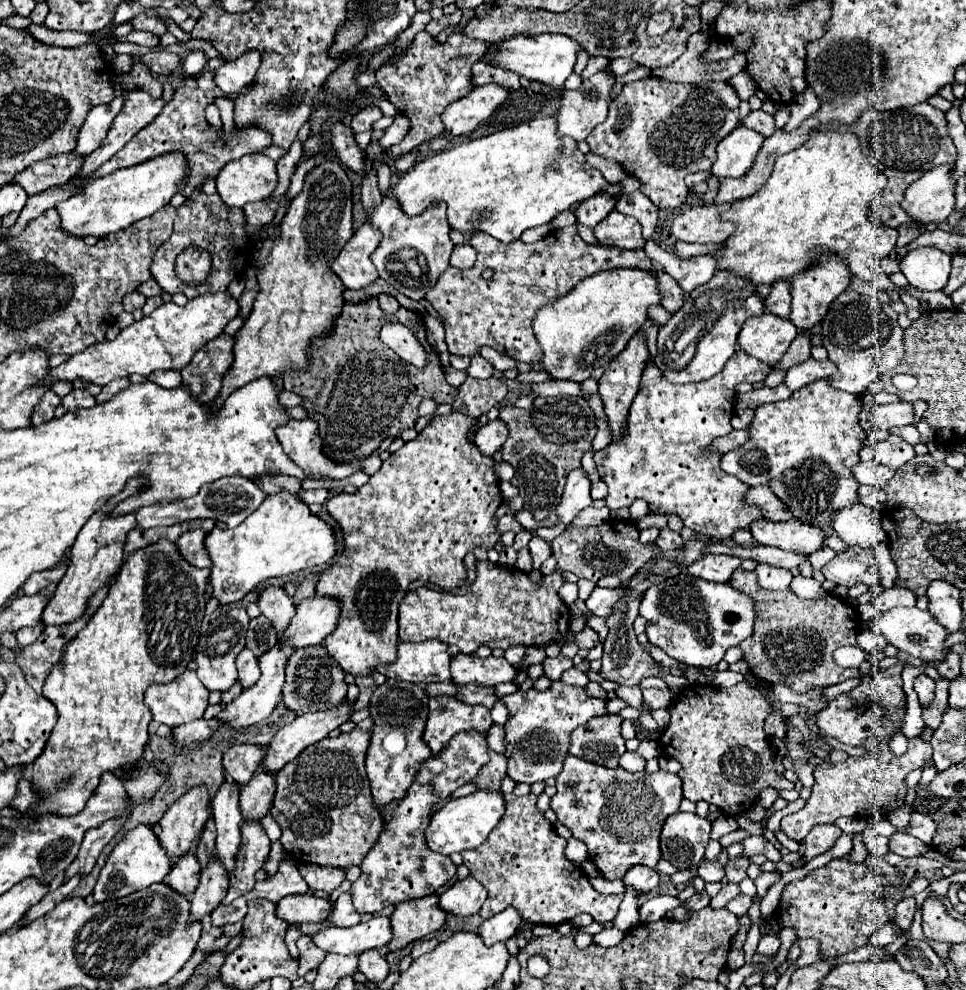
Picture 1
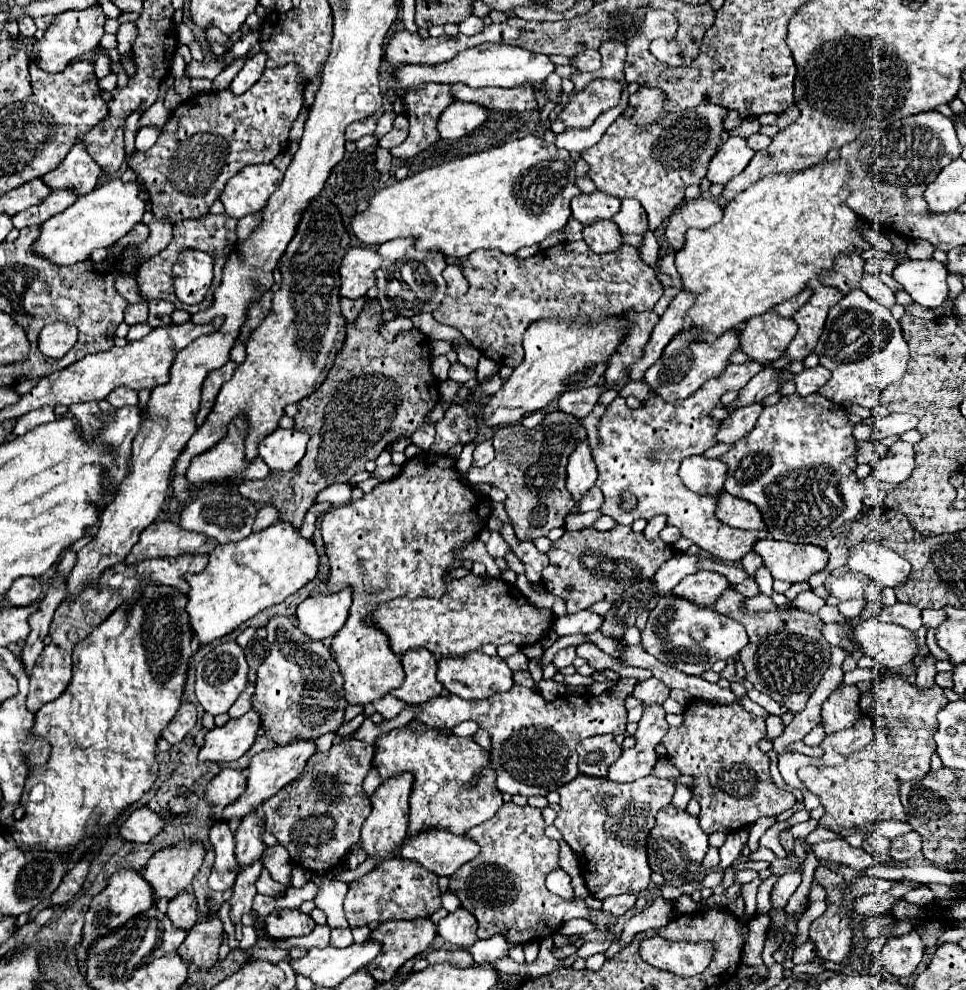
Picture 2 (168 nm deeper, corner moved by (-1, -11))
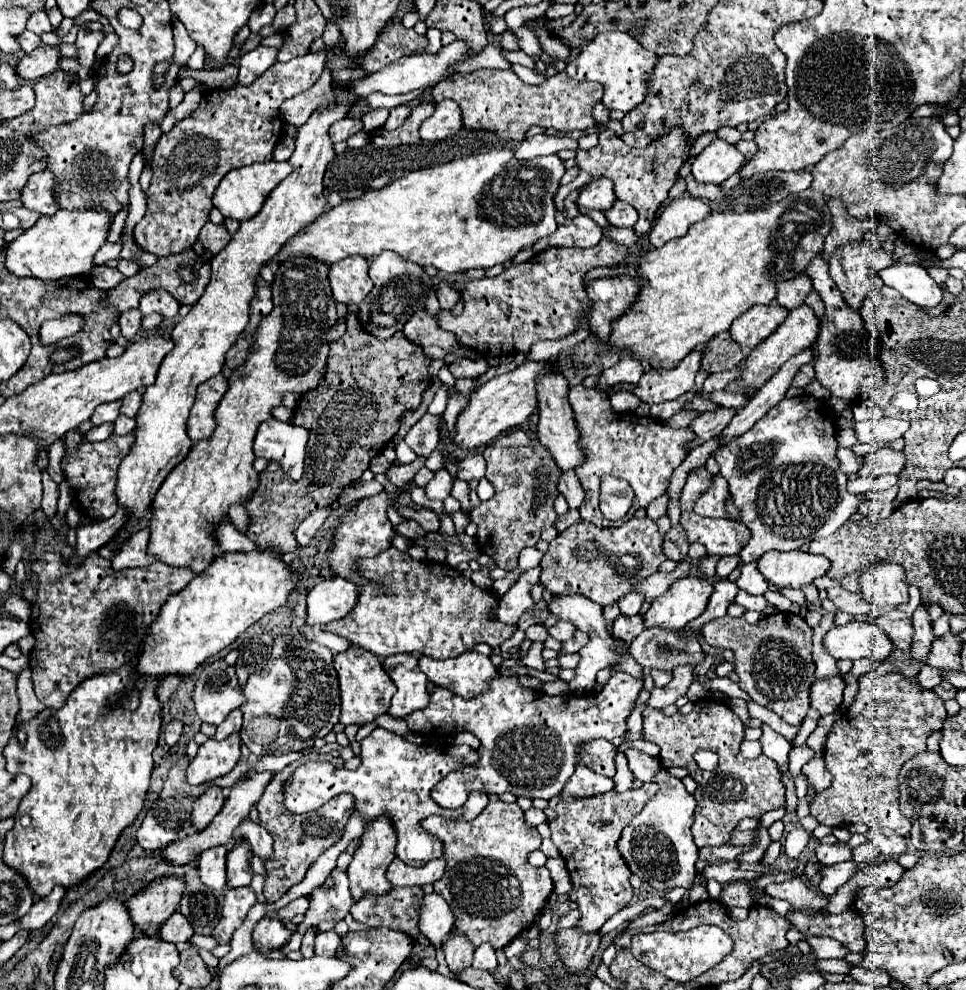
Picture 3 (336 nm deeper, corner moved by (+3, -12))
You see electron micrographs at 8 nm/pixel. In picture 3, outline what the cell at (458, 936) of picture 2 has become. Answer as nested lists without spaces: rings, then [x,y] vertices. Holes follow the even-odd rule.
[[[449,934],[447,942],[443,944],[443,954],[445,954],[445,962],[447,962],[449,970],[453,974],[459,974],[461,970],[471,966],[473,946],[469,944],[469,940],[465,940],[465,936]]]

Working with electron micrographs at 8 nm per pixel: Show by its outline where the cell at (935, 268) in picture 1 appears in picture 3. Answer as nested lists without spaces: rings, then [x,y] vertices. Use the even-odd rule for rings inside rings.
[[[893,264],[879,272],[885,286],[895,288],[903,298],[923,308],[935,308],[941,298],[941,286],[919,264]]]

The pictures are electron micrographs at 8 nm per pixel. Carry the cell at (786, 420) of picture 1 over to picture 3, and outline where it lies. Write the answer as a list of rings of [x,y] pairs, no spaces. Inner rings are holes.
[[[807,394],[781,400],[749,432],[745,432],[745,436],[733,440],[729,448],[721,448],[715,460],[721,466],[721,476],[729,482],[735,506],[741,510],[741,522],[751,532],[749,542],[739,552],[741,566],[757,562],[769,550],[801,550],[815,538],[831,536],[849,520],[863,500],[861,494],[849,494],[845,488],[847,476],[841,472],[837,460],[833,408]]]

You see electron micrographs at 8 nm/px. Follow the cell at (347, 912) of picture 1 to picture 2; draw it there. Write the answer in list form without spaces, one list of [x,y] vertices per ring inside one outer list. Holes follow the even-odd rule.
[[[333,929],[331,931],[331,945],[333,947],[349,947],[353,943],[353,935],[351,935],[351,929]]]

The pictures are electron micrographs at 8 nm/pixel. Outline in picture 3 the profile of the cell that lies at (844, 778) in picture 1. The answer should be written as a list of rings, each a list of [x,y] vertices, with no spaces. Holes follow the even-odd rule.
[[[875,672],[865,674],[863,678],[859,678],[859,692],[853,700],[853,704],[849,706],[847,714],[835,722],[827,742],[825,742],[825,766],[827,770],[833,774],[833,784],[819,792],[813,802],[811,802],[811,816],[825,826],[849,826],[855,822],[863,822],[869,828],[891,828],[901,836],[907,836],[911,830],[911,824],[905,816],[901,816],[899,812],[899,770],[901,766],[911,760],[917,752],[925,750],[925,740],[933,734],[939,732],[943,728],[943,720],[947,718],[943,700],[939,696],[935,696],[935,692],[931,690],[919,690],[919,688],[911,688],[911,690],[901,690],[897,688],[899,684],[899,676],[897,674],[885,674],[879,676]],[[869,768],[875,770],[877,776],[869,774]]]

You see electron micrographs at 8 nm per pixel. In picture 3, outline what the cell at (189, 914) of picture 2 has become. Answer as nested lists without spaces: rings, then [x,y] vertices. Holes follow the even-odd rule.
[[[175,912],[175,914],[161,926],[159,936],[161,936],[161,940],[171,942],[171,944],[185,944],[185,942],[191,940],[193,928],[191,928],[191,924],[187,922],[185,916],[181,916],[179,912]]]

